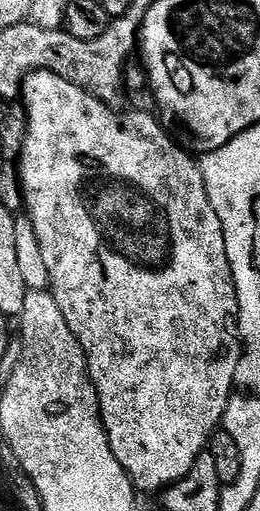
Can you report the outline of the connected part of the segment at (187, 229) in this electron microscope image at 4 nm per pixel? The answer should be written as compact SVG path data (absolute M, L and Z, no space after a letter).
M32 71L24 76L23 103L24 111L28 114L28 132L22 138L22 150L18 156L19 179L26 216L33 223L42 258L49 271L50 290L58 309L62 309L62 317L66 317L66 325L70 325L88 358L88 374L92 376L92 383L100 398L100 421L108 435L108 444L114 457L137 492L163 492L165 487L190 473L194 461L198 461L200 454L207 448L212 434L223 424L226 405L232 400L237 386L236 374L242 356L242 343L238 336L236 287L232 283L232 266L228 263L222 221L218 221L218 213L214 213L206 197L206 185L199 162L195 158L191 159L160 128L158 120L140 111L119 115L109 104L101 103L53 71Z

